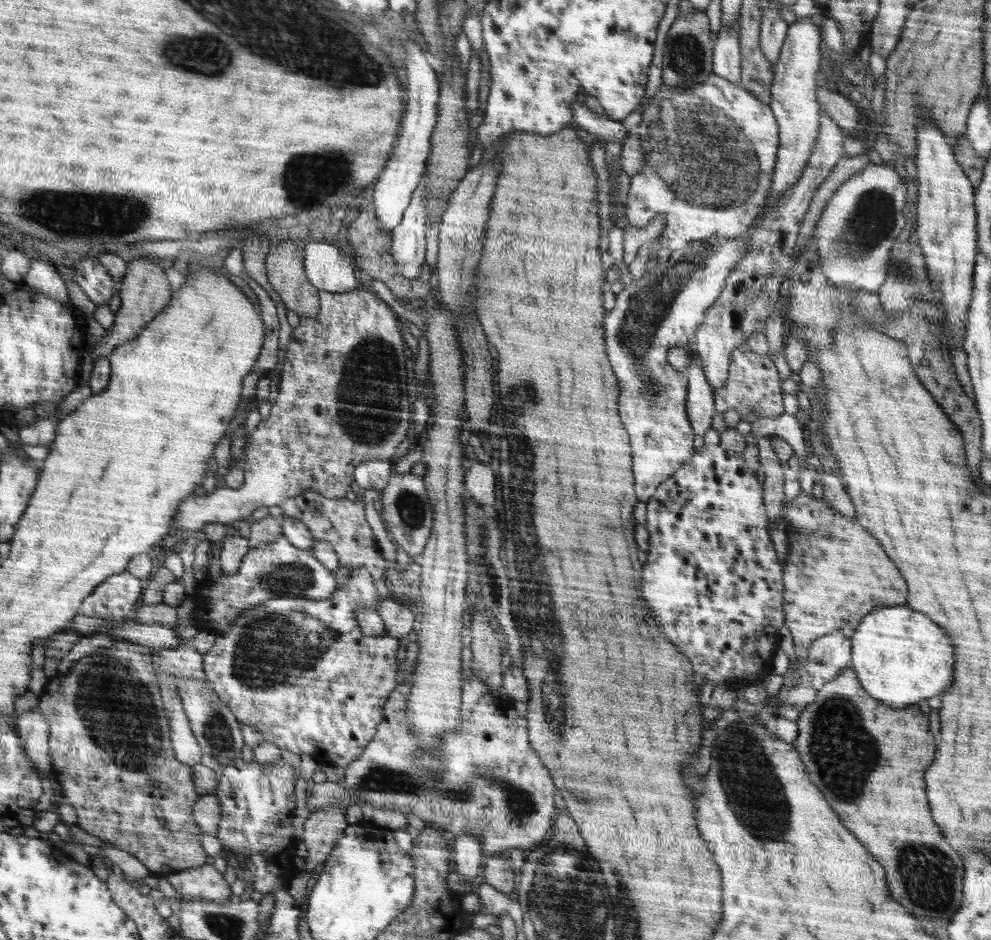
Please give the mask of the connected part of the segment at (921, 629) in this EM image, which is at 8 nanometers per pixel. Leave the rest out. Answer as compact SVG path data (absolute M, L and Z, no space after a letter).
M886 606L874 610L861 619L859 627L855 629L851 640L850 667L857 674L857 679L867 694L872 698L892 706L904 708L908 704L916 704L924 698L942 694L952 682L952 664L954 664L954 650L946 632L926 618L920 612L914 612L906 606Z

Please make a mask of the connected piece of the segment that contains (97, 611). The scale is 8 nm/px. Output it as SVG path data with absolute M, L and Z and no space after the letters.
M114 574L80 605L80 614L122 622L135 610L140 592L142 582L136 575Z

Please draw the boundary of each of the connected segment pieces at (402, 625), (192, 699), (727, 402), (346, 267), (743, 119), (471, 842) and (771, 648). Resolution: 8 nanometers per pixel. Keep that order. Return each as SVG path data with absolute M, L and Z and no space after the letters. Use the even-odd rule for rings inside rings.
M386 594L377 605L376 612L384 622L385 634L388 636L405 641L407 635L417 629L412 607L396 603Z
M176 677L175 683L190 728L201 748L202 762L219 773L220 769L231 765L236 758L241 756L242 747L246 744L243 739L242 726L231 708L220 700L212 688L204 688L202 681Z
M747 343L734 348L725 383L713 392L715 412L723 413L736 409L741 420L754 422L759 418L780 416L785 412L783 407L784 391L780 388L781 376L768 355L758 355L750 351Z
M325 240L312 241L304 250L305 270L311 285L319 291L348 292L356 286L350 256Z
M713 73L708 76L706 82L702 82L690 89L680 87L666 87L660 86L656 94L650 98L650 101L643 103L642 121L636 128L635 133L639 136L641 141L641 150L645 154L645 164L638 174L631 177L630 187L628 191L627 203L625 208L625 216L631 226L636 228L644 228L650 221L654 220L656 216L664 218L665 230L663 237L658 241L658 246L665 246L672 251L678 250L688 246L695 240L705 241L713 238L736 238L747 231L747 228L753 223L754 219L758 217L758 213L764 209L769 192L772 186L773 174L775 171L775 164L777 161L777 151L779 146L778 125L769 104L763 104L748 93L740 85L736 85L721 76Z
M458 836L455 839L456 872L464 882L472 882L482 872L483 850L473 836Z
M720 444L716 445L704 445L701 448L696 448L694 454L688 458L686 462L674 473L670 478L667 478L666 481L662 482L656 487L654 494L646 502L648 508L648 516L646 516L646 528L649 532L649 548L648 554L644 559L644 598L649 606L649 609L652 610L652 617L658 625L658 629L661 630L661 633L674 645L676 648L691 662L693 666L693 671L695 674L698 674L700 678L704 678L705 682L711 682L712 685L720 685L729 683L732 685L735 690L744 687L738 687L732 680L737 680L737 678L749 678L749 676L757 676L760 680L764 680L765 677L774 672L773 668L773 658L775 651L779 649L779 634L782 624L785 622L785 613L783 609L783 595L784 595L784 586L783 586L783 569L781 564L776 558L776 550L774 550L774 545L772 543L771 535L768 533L768 522L767 514L763 501L763 486L758 481L758 476L753 472L753 469L747 467L746 461L744 461L744 452L734 453L732 451L727 451L723 449Z

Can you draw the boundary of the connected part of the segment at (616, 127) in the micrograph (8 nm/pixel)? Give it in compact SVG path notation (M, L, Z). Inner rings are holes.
M574 100L571 112L576 125L584 128L589 134L596 135L603 142L616 141L622 144L626 135L631 133L619 120L592 113L580 100Z

